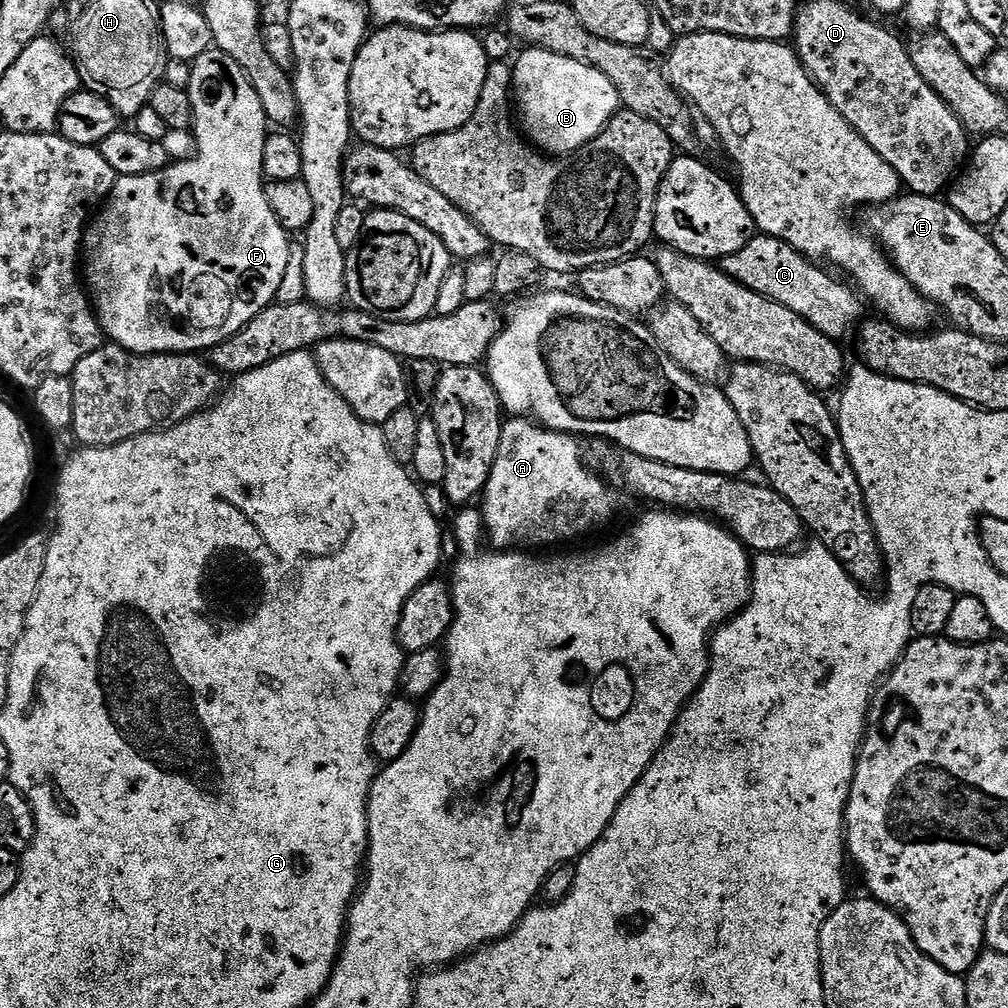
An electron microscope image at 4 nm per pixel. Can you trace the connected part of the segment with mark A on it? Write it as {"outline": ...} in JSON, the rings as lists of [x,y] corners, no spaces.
{"outline":[[[528,418],[509,421],[504,424],[496,461],[482,493],[484,530],[493,549],[552,550],[555,544],[568,544],[615,518],[621,493],[589,467],[575,435],[556,432]]]}

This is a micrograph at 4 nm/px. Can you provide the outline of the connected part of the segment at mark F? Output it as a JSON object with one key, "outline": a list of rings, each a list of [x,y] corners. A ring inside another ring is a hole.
{"outline":[[[213,46],[206,50],[206,54],[202,54],[194,61],[191,61],[192,69],[190,70],[190,86],[187,88],[188,101],[192,107],[192,127],[190,129],[194,137],[194,148],[191,158],[188,160],[178,160],[169,163],[168,167],[158,170],[154,174],[142,174],[141,176],[122,176],[117,179],[116,185],[113,186],[112,192],[104,201],[102,207],[95,213],[94,219],[89,223],[84,233],[84,243],[82,245],[82,280],[86,285],[87,291],[90,293],[91,303],[94,305],[94,311],[97,320],[100,322],[103,335],[107,337],[111,343],[121,344],[126,350],[131,352],[139,352],[142,356],[153,356],[156,352],[186,352],[189,354],[200,354],[205,350],[210,350],[218,342],[222,342],[226,338],[230,338],[238,330],[242,330],[242,326],[246,326],[250,321],[258,315],[261,310],[267,308],[269,304],[276,300],[278,294],[278,286],[282,286],[282,277],[286,274],[286,262],[290,262],[290,236],[284,231],[284,227],[278,222],[278,218],[274,218],[274,214],[270,211],[270,202],[266,202],[266,194],[264,193],[264,185],[266,177],[264,175],[264,147],[270,135],[270,121],[266,113],[262,110],[262,101],[258,98],[258,90],[254,90],[254,86],[250,82],[250,78],[246,78],[246,74],[242,70],[242,66],[238,66],[238,62],[234,62],[234,58],[230,58],[230,54],[221,52],[219,48]]]}

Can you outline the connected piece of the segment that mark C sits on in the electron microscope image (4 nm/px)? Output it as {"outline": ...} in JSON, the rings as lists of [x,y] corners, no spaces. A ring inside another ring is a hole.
{"outline":[[[753,235],[752,240],[738,250],[738,254],[724,257],[722,267],[726,275],[734,278],[734,282],[786,306],[786,310],[794,310],[794,314],[810,322],[810,326],[822,330],[822,334],[831,340],[840,342],[843,336],[851,337],[865,315],[865,301],[851,283],[773,236]]]}

